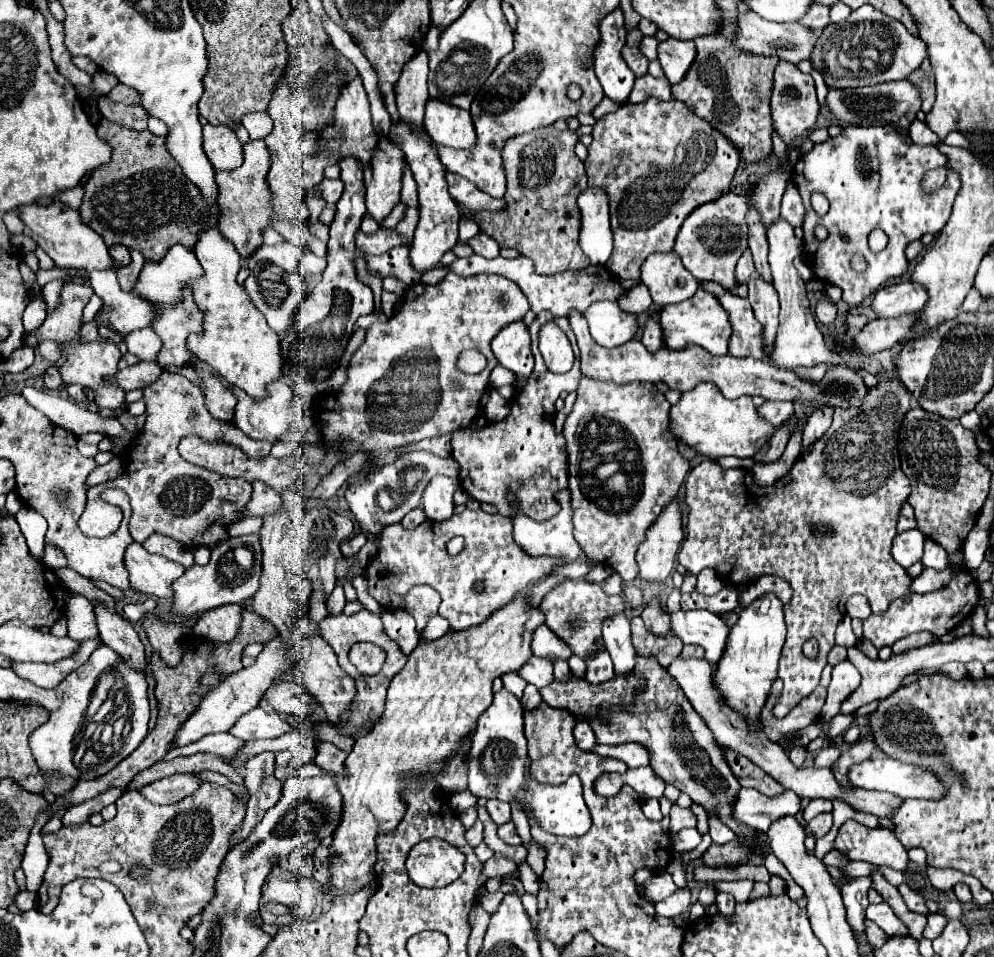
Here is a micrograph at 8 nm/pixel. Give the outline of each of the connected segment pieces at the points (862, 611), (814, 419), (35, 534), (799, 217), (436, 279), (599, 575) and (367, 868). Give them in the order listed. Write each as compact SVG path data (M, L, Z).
M853 595L849 601L847 601L847 615L849 617L857 617L857 619L867 619L871 615L871 607L869 607L869 601L867 597L863 595Z
M817 409L817 413L809 417L805 431L803 431L801 453L807 453L811 445L825 435L825 431L831 427L831 415L833 415L833 409Z
M23 505L21 511L17 513L17 523L19 523L21 533L27 539L31 555L41 561L43 545L45 545L45 533L47 533L47 521L37 511Z
M790 182L785 190L785 193L781 201L780 216L784 219L789 219L791 225L803 225L803 213L805 209L802 203L802 199L799 195L795 184Z
M435 267L422 275L421 282L427 285L435 285L441 282L449 272L447 267Z
M599 564L595 568L593 568L585 577L587 581L590 583L597 583L601 584L603 583L612 573L613 569L611 569L609 566L604 566L602 564Z
M521 595L517 597L517 601L511 601L505 609L492 613L489 621L485 621L485 625L479 625L477 629L467 629L465 633L449 631L445 637L431 643L421 641L417 649L409 655L405 667L393 677L387 689L387 703L379 723L367 735L357 737L353 751L345 761L347 777L337 777L337 785L343 795L345 809L343 809L341 825L333 835L333 851L337 855L331 855L333 877L331 877L331 883L325 887L327 897L353 893L375 877L373 873L375 855L377 855L375 837L377 833L393 831L405 813L405 801L401 799L403 771L413 769L421 777L433 777L447 763L445 757L455 755L455 751L459 749L467 733L473 731L481 713L491 705L493 679L505 673L517 672L531 659L529 637L533 629L541 623L543 623L541 611L527 609L525 597Z

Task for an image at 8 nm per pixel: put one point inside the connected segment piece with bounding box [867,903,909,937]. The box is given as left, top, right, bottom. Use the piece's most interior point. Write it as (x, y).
(882, 914)

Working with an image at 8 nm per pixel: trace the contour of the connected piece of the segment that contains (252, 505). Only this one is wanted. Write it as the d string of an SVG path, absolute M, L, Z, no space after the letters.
M253 481L251 485L253 485L253 495L247 505L245 517L251 517L251 515L263 517L263 515L275 513L281 507L281 495L273 489L269 489L269 485L265 485L261 481Z

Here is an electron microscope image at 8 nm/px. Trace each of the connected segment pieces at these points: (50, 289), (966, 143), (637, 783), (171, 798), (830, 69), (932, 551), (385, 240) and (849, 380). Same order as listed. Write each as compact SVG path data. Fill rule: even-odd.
M51 281L45 285L45 301L49 305L49 311L59 303L59 293L61 293L63 281Z
M959 131L949 133L949 137L945 137L941 143L953 145L953 147L963 147L963 149L971 149L971 147L973 147L973 143L971 143L963 133L959 133Z
M651 767L629 769L623 775L623 783L631 785L643 797L657 797L657 799L663 795L665 789L665 781L659 779Z
M177 773L159 781L153 781L141 789L141 793L157 805L167 805L167 803L177 803L183 797L195 793L203 781L199 779L197 773Z
M863 5L855 9L847 21L825 27L813 51L813 67L821 73L825 67L825 77L839 77L839 87L847 89L907 79L921 67L927 55L927 45L919 37L911 35L903 23L883 15L871 5ZM879 25L883 25L883 31L877 29ZM885 27L889 27L889 31Z
M925 539L925 547L923 547L923 557L921 557L921 563L925 567L933 567L937 571L945 569L949 565L949 559L947 559L947 551L933 539Z
M379 229L373 235L357 233L357 249L361 249L365 255L381 255L401 243L401 237L397 237L397 231L393 229Z
M569 313L569 321L571 327L577 335L577 343L581 349L581 375L589 377L589 379L597 379L597 381L613 381L617 385L625 385L629 381L649 381L649 383L657 383L657 381L665 381L671 389L677 391L687 391L693 389L695 385L699 385L701 381L711 381L719 387L721 395L727 399L737 399L741 395L759 395L767 401L791 401L791 403L801 403L805 405L809 411L815 411L817 407L829 405L829 407L841 407L841 409L849 409L849 407L861 407L865 395L867 395L867 385L863 383L861 375L857 375L853 369L837 365L833 369L827 369L825 377L821 381L809 381L799 377L795 371L787 371L787 369L773 369L773 365L765 363L765 361L757 361L757 359L737 359L731 355L725 357L713 357L709 353L705 353L705 349L697 349L695 345L689 349L681 349L681 351L671 351L671 349L659 349L657 353L649 353L641 341L633 339L625 345L607 349L601 347L593 341L589 329L587 329L587 321L581 313Z

